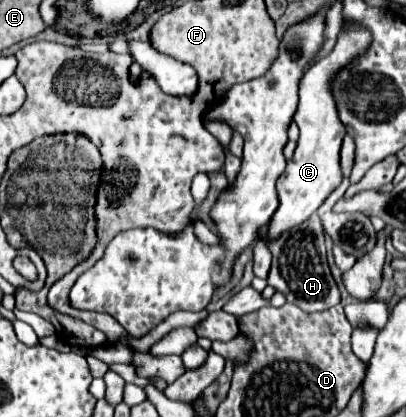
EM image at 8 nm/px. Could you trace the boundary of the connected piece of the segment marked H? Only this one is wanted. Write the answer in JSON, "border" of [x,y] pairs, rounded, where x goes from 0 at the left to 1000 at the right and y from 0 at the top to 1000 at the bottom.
{"border":[[[771,513],[746,537],[717,547],[712,556],[692,561],[687,576],[667,580],[663,590],[672,609],[672,633],[663,647],[658,676],[702,705],[707,724],[746,739],[751,748],[781,748],[805,743],[825,729],[835,729],[840,705],[830,691],[830,676],[810,647],[805,633],[805,600],[800,600],[800,556],[796,537],[781,513]]]}

